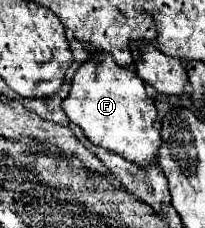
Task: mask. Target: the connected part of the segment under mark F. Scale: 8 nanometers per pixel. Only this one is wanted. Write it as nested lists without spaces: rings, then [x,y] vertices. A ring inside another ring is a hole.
[[[107,53],[101,63],[87,61],[79,67],[73,77],[71,91],[67,99],[63,99],[63,109],[93,145],[121,155],[139,167],[153,163],[161,149],[161,135],[155,129],[157,109],[155,101],[147,95],[145,83],[131,69],[119,67]]]

